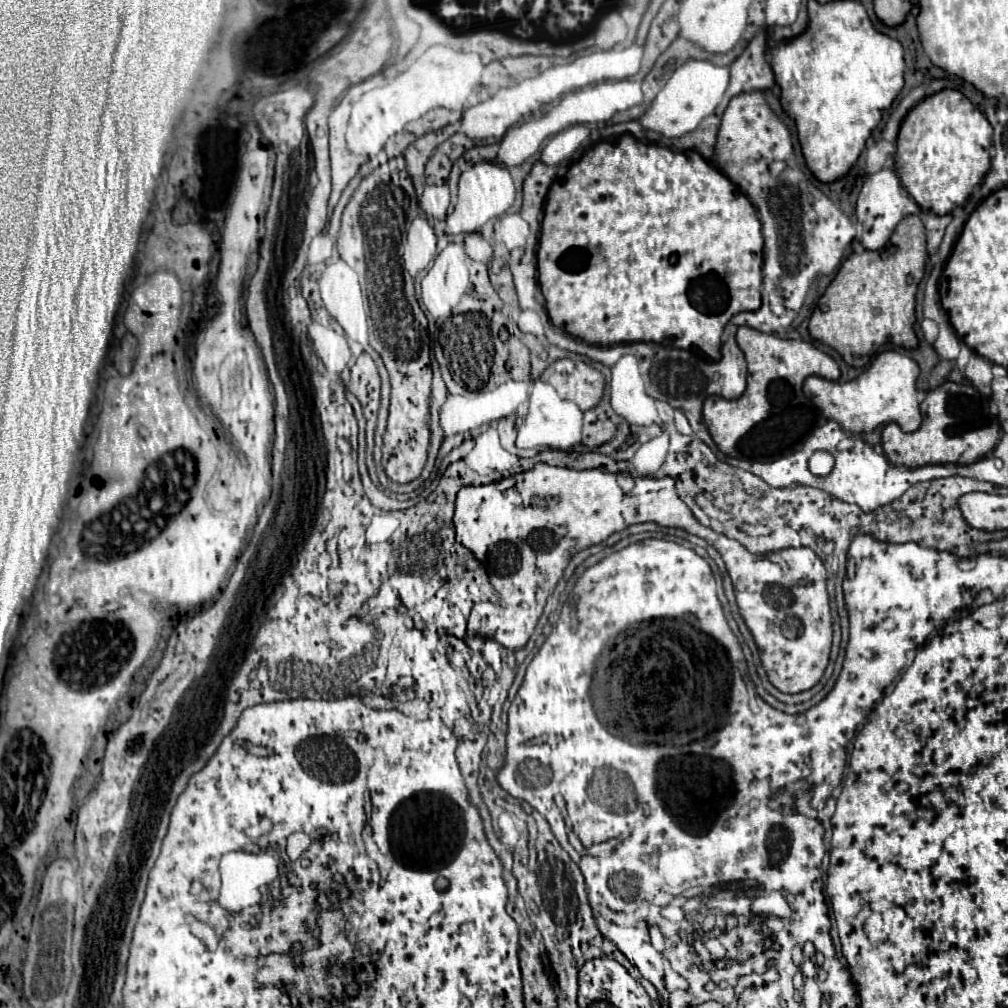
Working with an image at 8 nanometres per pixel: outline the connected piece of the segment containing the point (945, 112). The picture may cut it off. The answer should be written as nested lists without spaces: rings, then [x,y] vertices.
[[[941,90],[921,100],[905,118],[897,138],[895,172],[911,198],[929,212],[949,214],[961,206],[989,172],[993,128],[959,90]]]

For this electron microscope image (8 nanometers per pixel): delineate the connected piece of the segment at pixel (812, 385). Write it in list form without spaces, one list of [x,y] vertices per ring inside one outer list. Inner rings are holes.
[[[895,350],[881,352],[873,364],[851,382],[831,382],[819,376],[809,376],[803,384],[805,396],[821,410],[827,420],[835,420],[843,430],[853,434],[871,432],[881,424],[899,424],[903,432],[915,432],[921,426],[917,378],[919,366],[905,354]]]

